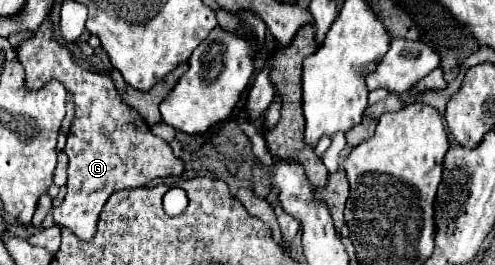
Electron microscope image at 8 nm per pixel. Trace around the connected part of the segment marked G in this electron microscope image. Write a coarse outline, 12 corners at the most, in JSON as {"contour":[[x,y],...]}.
{"contour":[[50,16],[16,48],[74,98],[54,222],[96,234],[106,200],[184,172],[110,76],[74,64]]}

